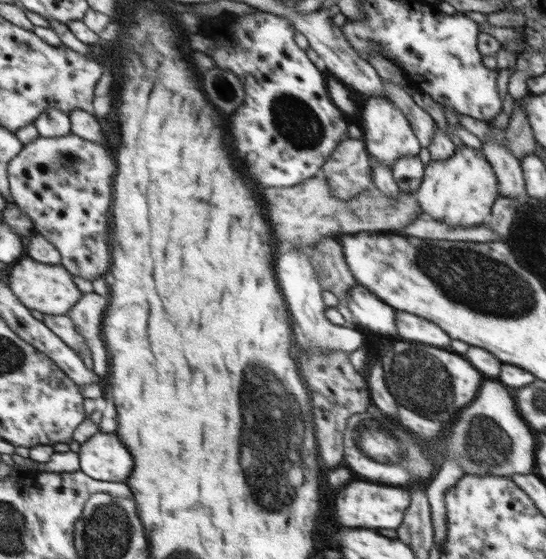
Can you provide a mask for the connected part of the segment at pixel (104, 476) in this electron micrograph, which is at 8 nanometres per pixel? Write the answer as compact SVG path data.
M99 432L80 444L79 466L88 477L98 481L127 481L134 463L119 435Z

